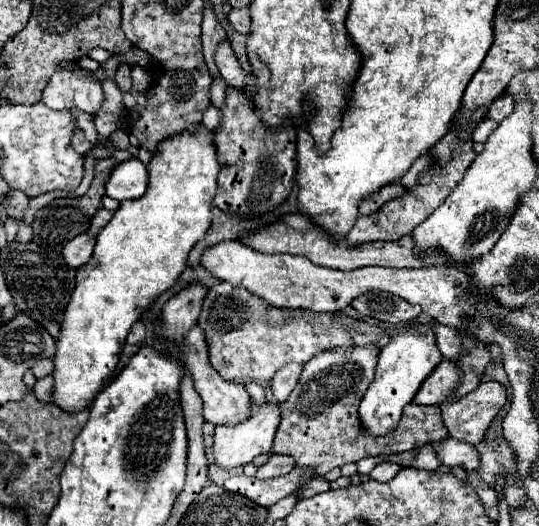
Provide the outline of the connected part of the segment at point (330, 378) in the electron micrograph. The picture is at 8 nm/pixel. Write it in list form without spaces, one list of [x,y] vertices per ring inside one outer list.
[[[351,346],[351,348],[325,350],[313,356],[305,364],[305,370],[295,390],[289,394],[287,402],[281,404],[281,424],[277,428],[271,452],[253,462],[255,466],[261,466],[263,462],[267,462],[271,454],[289,454],[295,458],[295,468],[289,474],[271,478],[271,480],[259,480],[259,478],[249,478],[245,474],[239,474],[225,480],[223,486],[229,492],[243,494],[251,498],[253,502],[269,508],[303,486],[301,478],[305,468],[313,470],[313,476],[325,476],[335,466],[359,462],[365,456],[399,454],[435,440],[445,440],[447,430],[445,430],[439,406],[407,404],[403,410],[399,428],[385,438],[373,438],[361,432],[357,406],[365,394],[365,388],[373,380],[377,354],[379,354],[379,348],[375,346],[363,346],[363,348]]]

